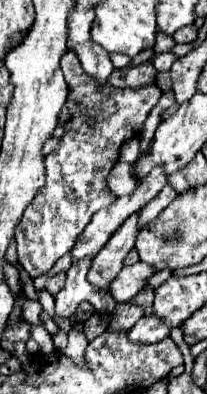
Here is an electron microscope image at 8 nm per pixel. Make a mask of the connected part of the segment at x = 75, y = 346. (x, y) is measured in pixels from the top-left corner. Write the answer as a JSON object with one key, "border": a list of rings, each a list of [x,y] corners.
{"border":[[[70,330],[70,332],[68,332],[68,346],[66,346],[66,350],[64,350],[62,354],[68,356],[74,364],[86,366],[86,358],[84,358],[86,348],[88,348],[88,340],[86,340],[84,332]]]}

